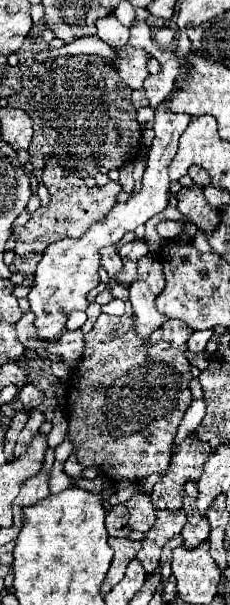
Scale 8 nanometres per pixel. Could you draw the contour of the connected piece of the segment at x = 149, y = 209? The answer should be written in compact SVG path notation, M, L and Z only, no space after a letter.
M163 100L155 112L155 140L151 144L149 156L147 156L147 168L145 168L145 176L143 176L143 186L141 192L137 196L131 196L125 204L117 204L103 222L93 224L83 238L77 240L59 240L55 244L51 244L41 262L37 264L37 272L35 272L35 280L33 280L33 288L27 296L31 310L35 312L35 328L39 338L55 338L65 330L65 322L69 318L69 314L73 310L87 310L89 300L87 294L99 284L99 250L117 244L125 232L135 230L137 226L145 224L151 216L159 214L165 206L167 206L167 192L169 192L169 174L167 174L167 166L169 162L175 158L177 154L177 144L179 144L179 136L183 134L183 130L187 128L187 124L191 122L189 114L175 114L169 110L169 100Z

